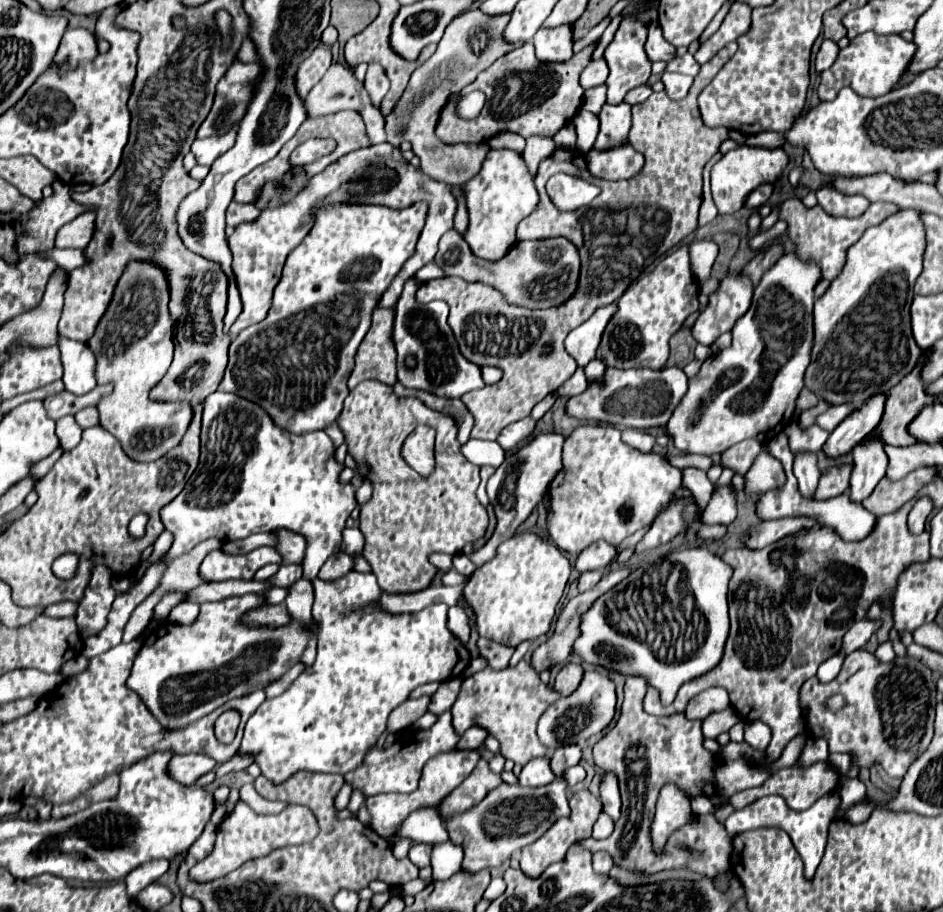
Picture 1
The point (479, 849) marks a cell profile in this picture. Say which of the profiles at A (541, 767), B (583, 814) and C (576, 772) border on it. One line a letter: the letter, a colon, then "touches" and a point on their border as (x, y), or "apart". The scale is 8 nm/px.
A: touches (536, 786)
B: touches (550, 826)
C: touches (565, 782)

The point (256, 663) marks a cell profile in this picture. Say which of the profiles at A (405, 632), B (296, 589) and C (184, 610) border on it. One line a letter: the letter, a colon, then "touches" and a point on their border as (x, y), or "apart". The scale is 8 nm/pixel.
A: touches (316, 626)
B: touches (302, 623)
C: touches (185, 624)

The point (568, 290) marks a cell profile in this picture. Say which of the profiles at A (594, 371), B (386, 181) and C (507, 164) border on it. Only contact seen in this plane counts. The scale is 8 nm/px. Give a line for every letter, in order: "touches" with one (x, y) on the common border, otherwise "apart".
A: apart
B: touches (438, 243)
C: touches (478, 256)

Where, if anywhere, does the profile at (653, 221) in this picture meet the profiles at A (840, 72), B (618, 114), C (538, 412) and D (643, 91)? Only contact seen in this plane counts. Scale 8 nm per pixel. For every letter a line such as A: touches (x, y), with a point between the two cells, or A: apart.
A: apart
B: touches (631, 123)
C: touches (539, 401)
D: touches (644, 100)

